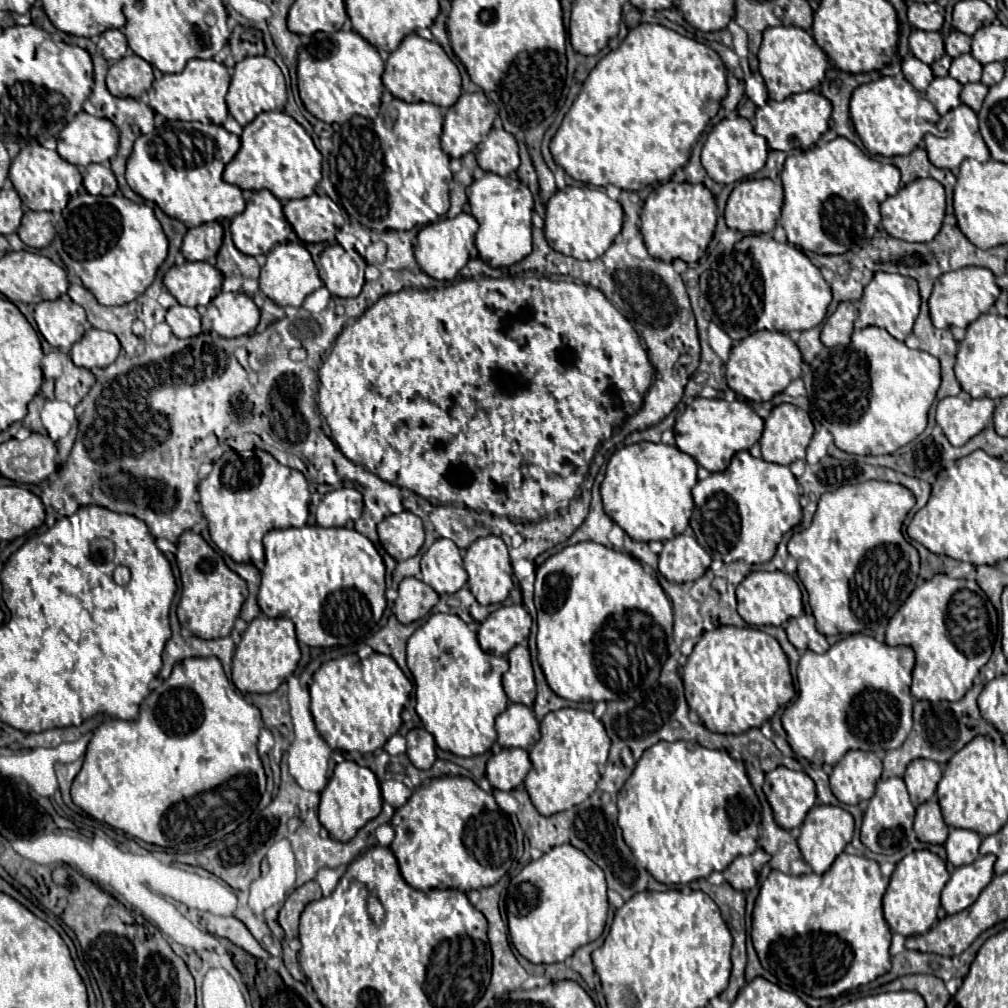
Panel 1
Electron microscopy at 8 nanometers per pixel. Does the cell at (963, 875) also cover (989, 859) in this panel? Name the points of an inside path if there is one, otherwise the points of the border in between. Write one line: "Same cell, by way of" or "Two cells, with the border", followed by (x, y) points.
Same cell, by way of (976, 875)

